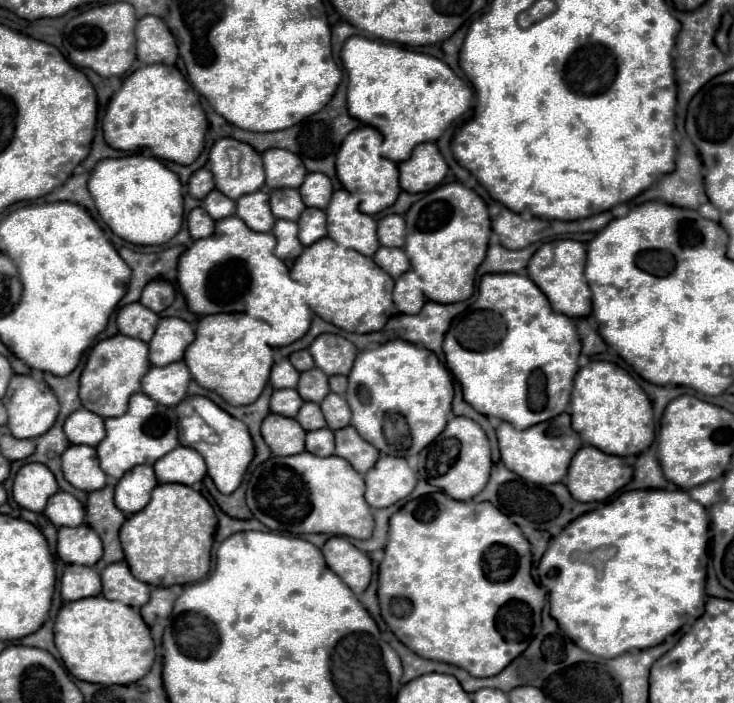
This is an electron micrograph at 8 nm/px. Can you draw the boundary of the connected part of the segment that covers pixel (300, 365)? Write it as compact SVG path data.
M298 350L298 352L294 352L288 360L292 362L292 366L296 366L298 372L304 372L304 370L314 368L314 360L312 360L312 356L310 356L308 350Z

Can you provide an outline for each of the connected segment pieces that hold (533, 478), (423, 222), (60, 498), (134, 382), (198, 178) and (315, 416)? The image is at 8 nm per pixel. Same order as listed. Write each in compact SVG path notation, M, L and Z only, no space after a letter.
M560 414L548 422L530 426L528 430L516 430L512 424L500 422L500 426L496 428L496 434L498 434L498 446L500 446L500 456L504 466L516 472L520 478L540 486L562 482L568 472L568 464L572 456L582 446L580 436L570 426L568 414Z
M460 182L442 184L410 206L410 210L406 212L406 246L404 246L404 250L410 260L409 270L414 270L422 280L426 302L452 304L452 302L468 300L472 296L474 274L486 256L488 238L490 238L488 208L474 190L466 188Z
M56 492L44 510L46 518L56 526L80 526L84 522L84 506L68 492Z
M122 334L98 342L92 348L86 368L80 376L82 406L94 414L100 414L102 418L124 414L128 410L130 396L140 390L140 380L148 370L150 370L148 344Z
M200 168L198 172L192 174L190 182L188 182L188 194L202 200L208 192L214 190L214 178L212 172L208 168Z
M304 402L296 420L300 422L300 426L304 430L318 430L318 428L324 428L326 422L324 422L324 416L322 416L322 410L316 402Z

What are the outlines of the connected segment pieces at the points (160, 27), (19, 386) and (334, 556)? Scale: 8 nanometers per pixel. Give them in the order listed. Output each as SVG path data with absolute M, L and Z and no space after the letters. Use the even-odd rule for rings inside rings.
M144 16L136 26L136 54L142 64L174 64L178 46L158 16Z
M14 374L2 402L8 410L8 428L14 438L28 438L28 440L38 438L52 428L52 424L56 422L56 416L58 416L58 400L56 400L54 392L44 382L34 380L32 376Z
M332 536L322 546L322 554L330 570L334 570L356 596L360 596L372 578L372 562L366 552L358 550L342 536Z

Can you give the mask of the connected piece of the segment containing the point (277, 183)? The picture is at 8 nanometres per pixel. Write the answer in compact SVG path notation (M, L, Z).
M272 148L262 154L264 170L266 170L266 188L300 188L304 182L306 170L300 158L290 150Z

